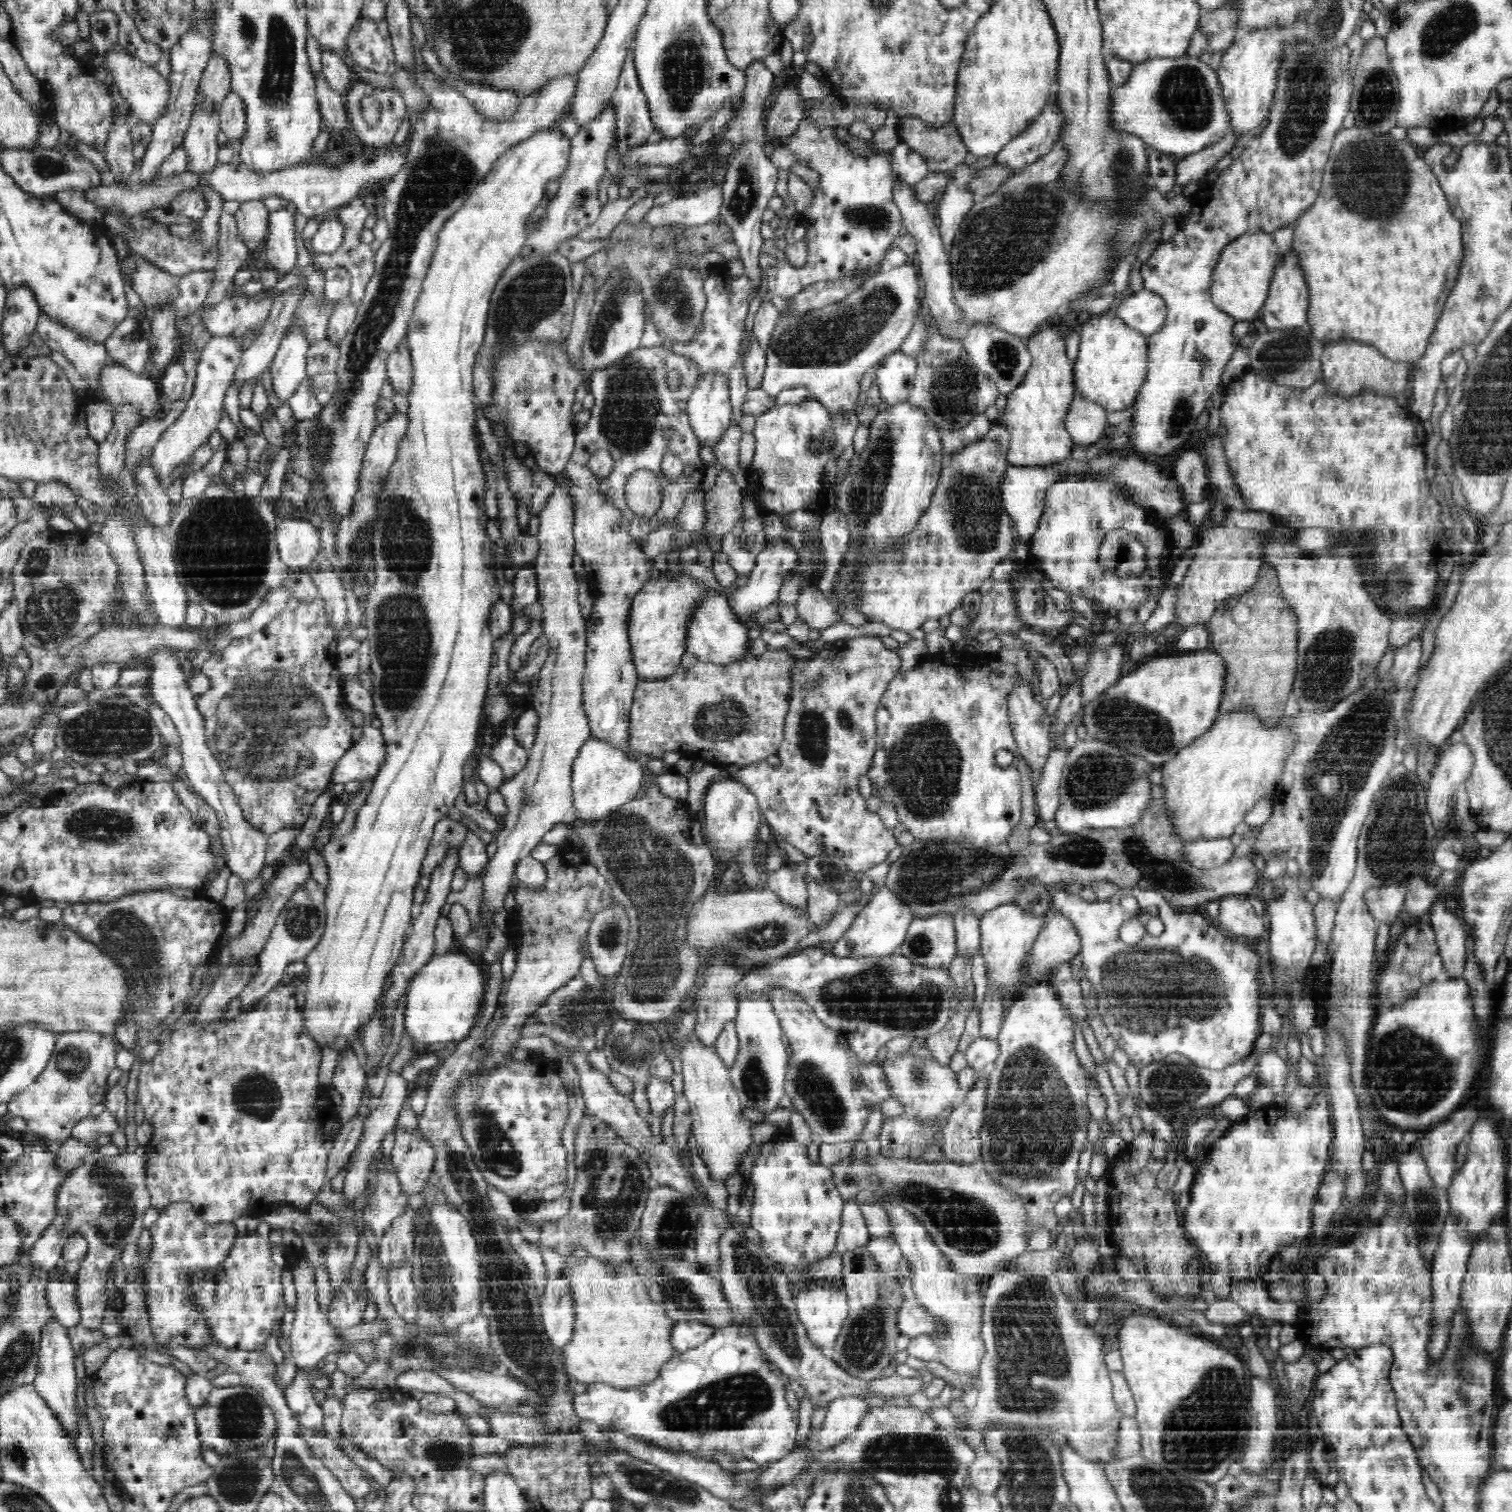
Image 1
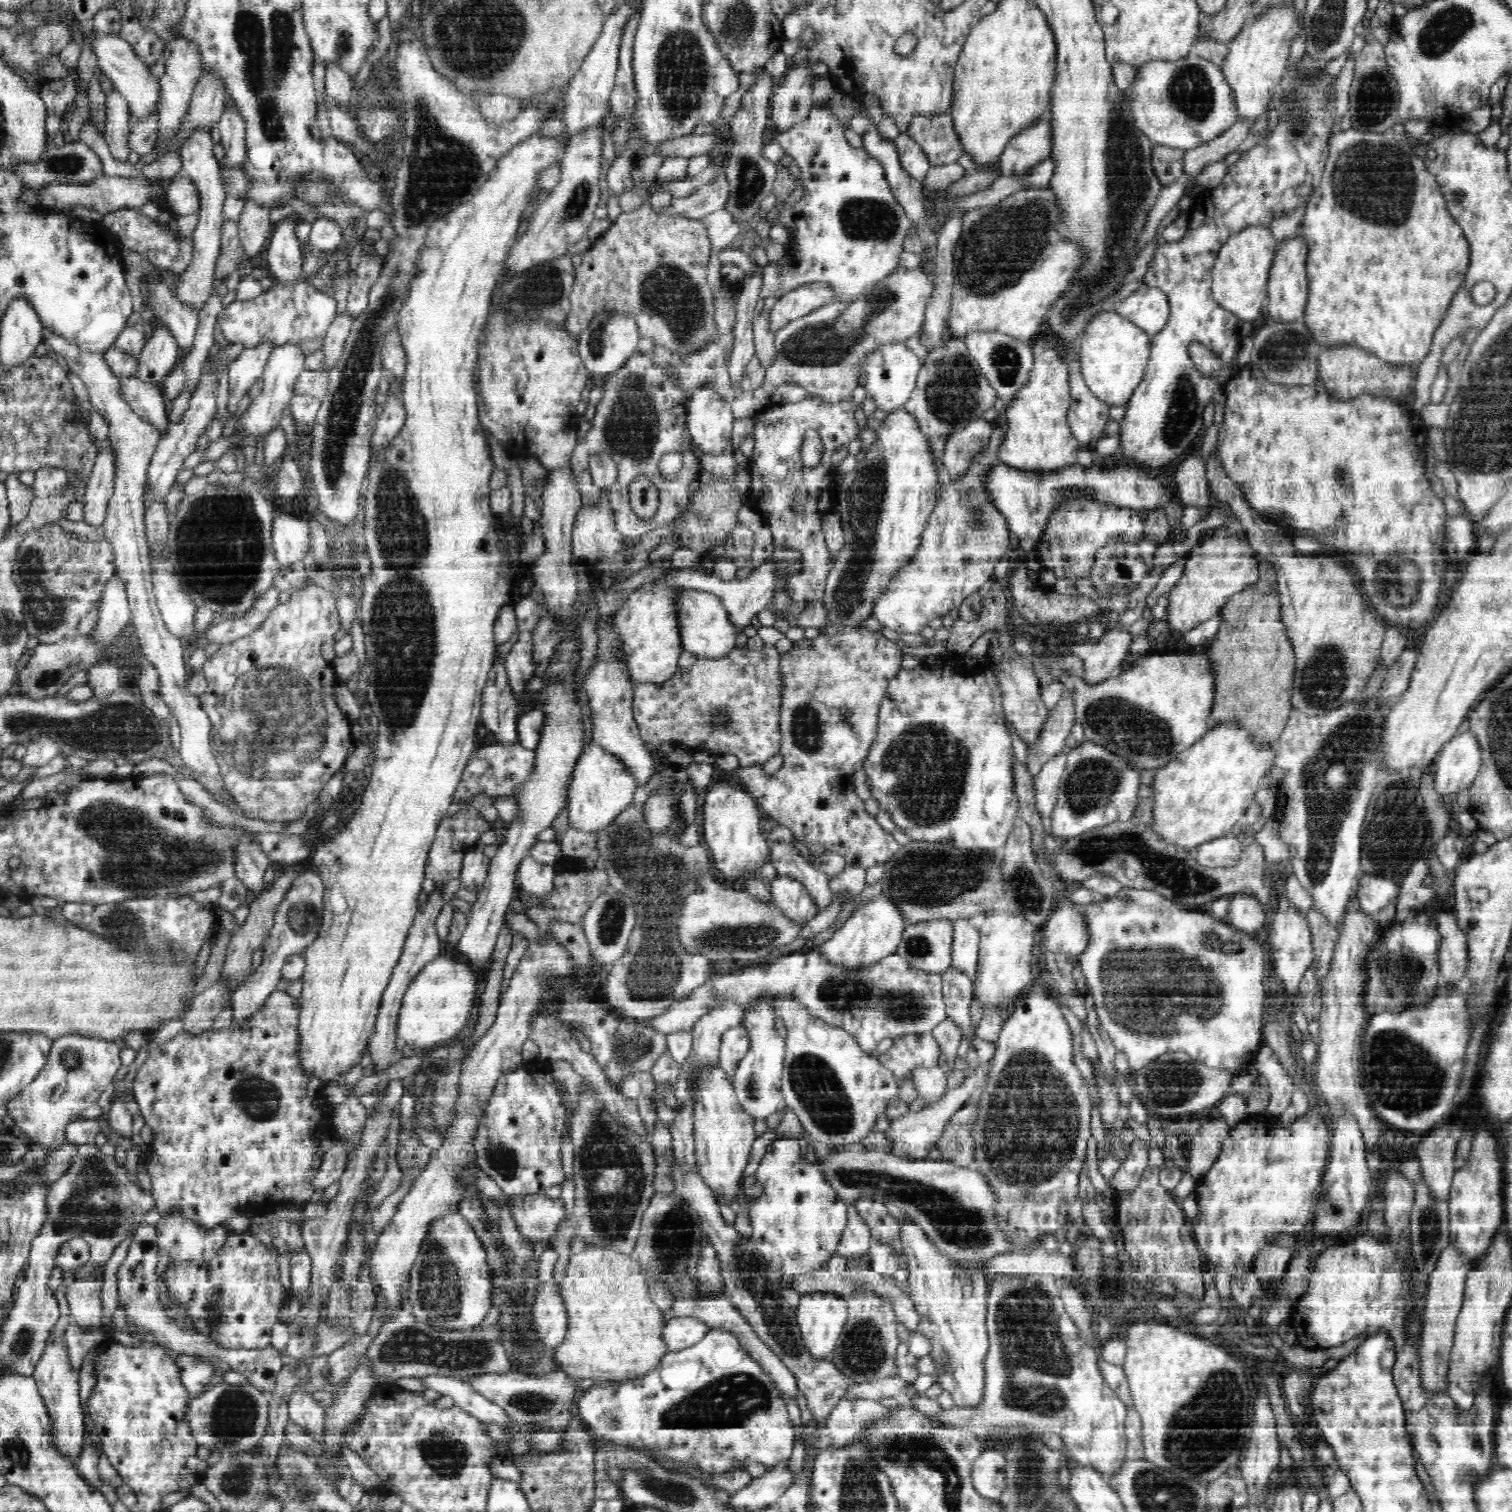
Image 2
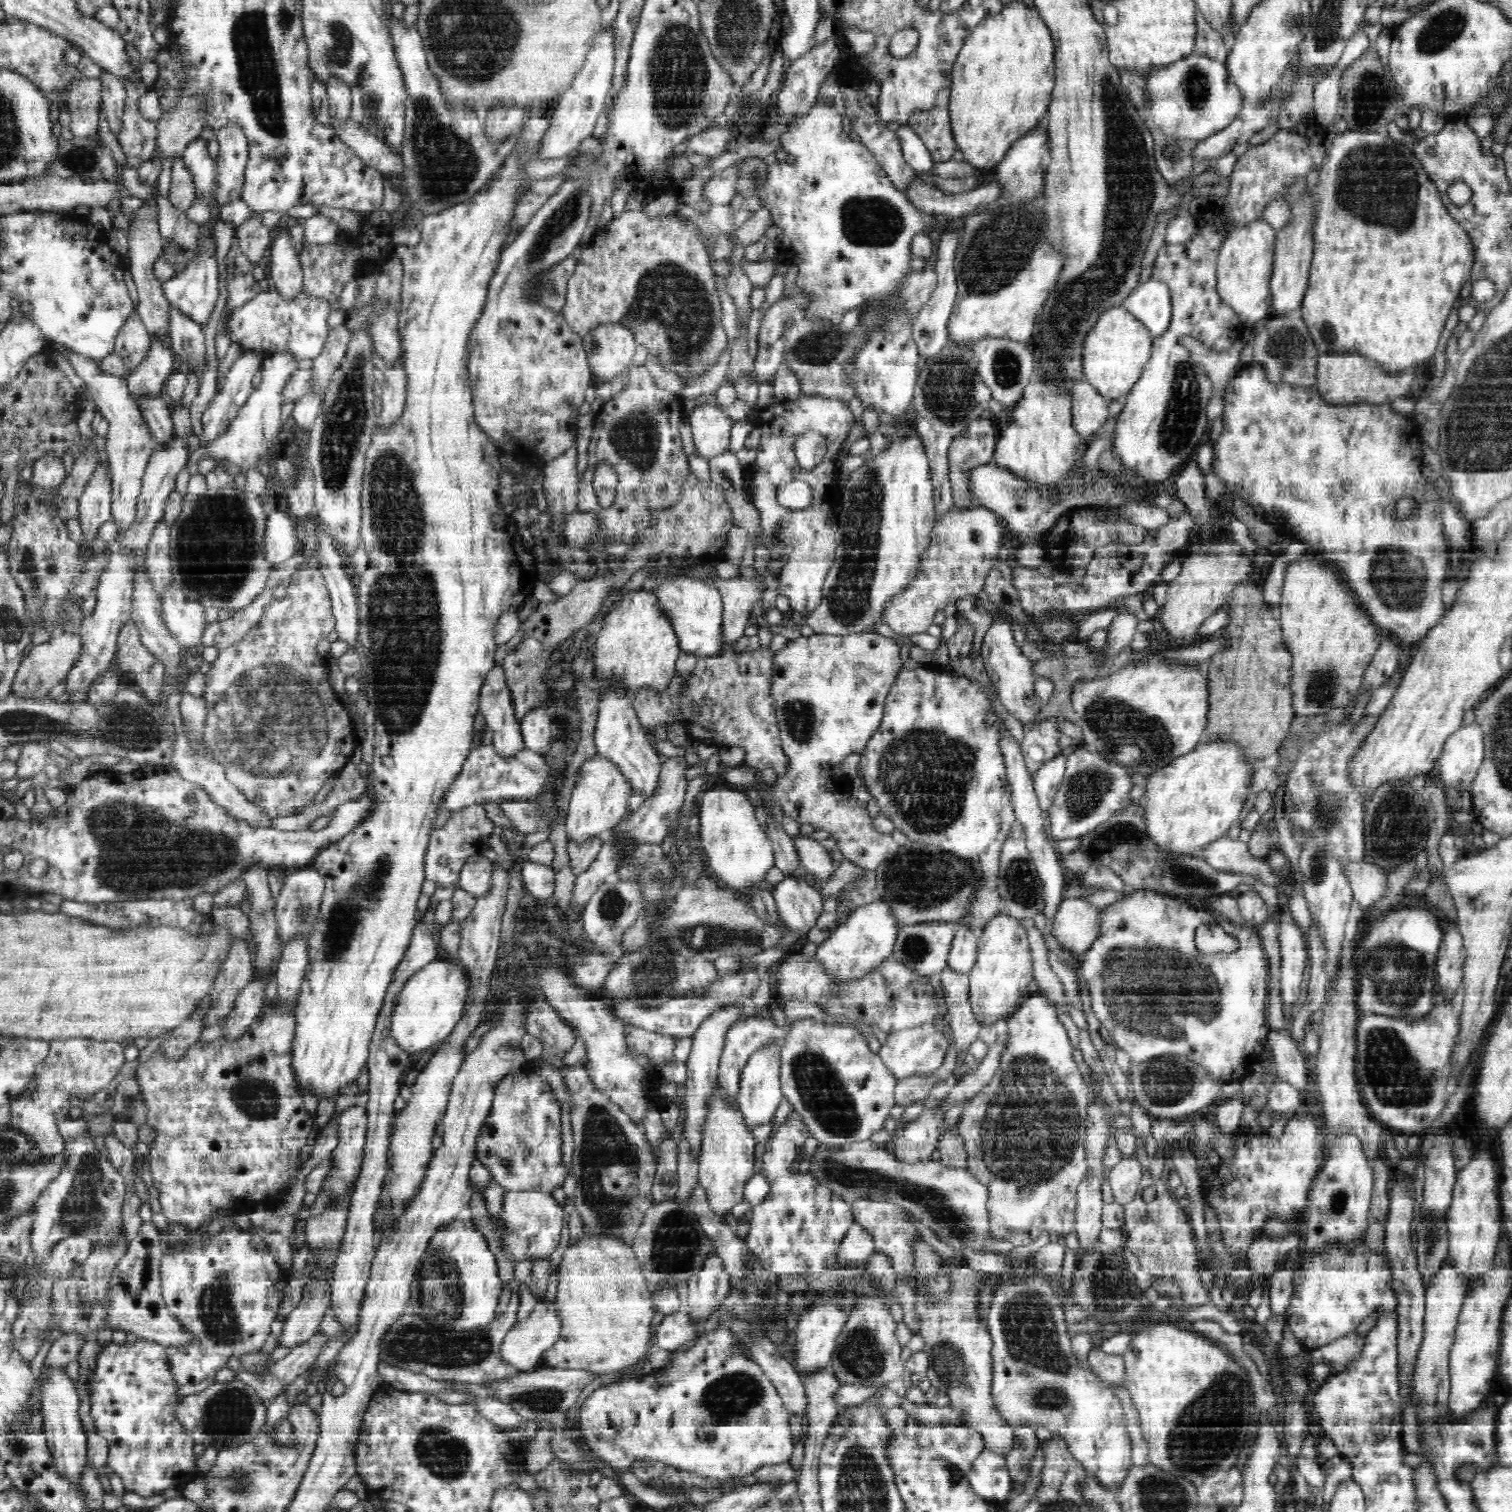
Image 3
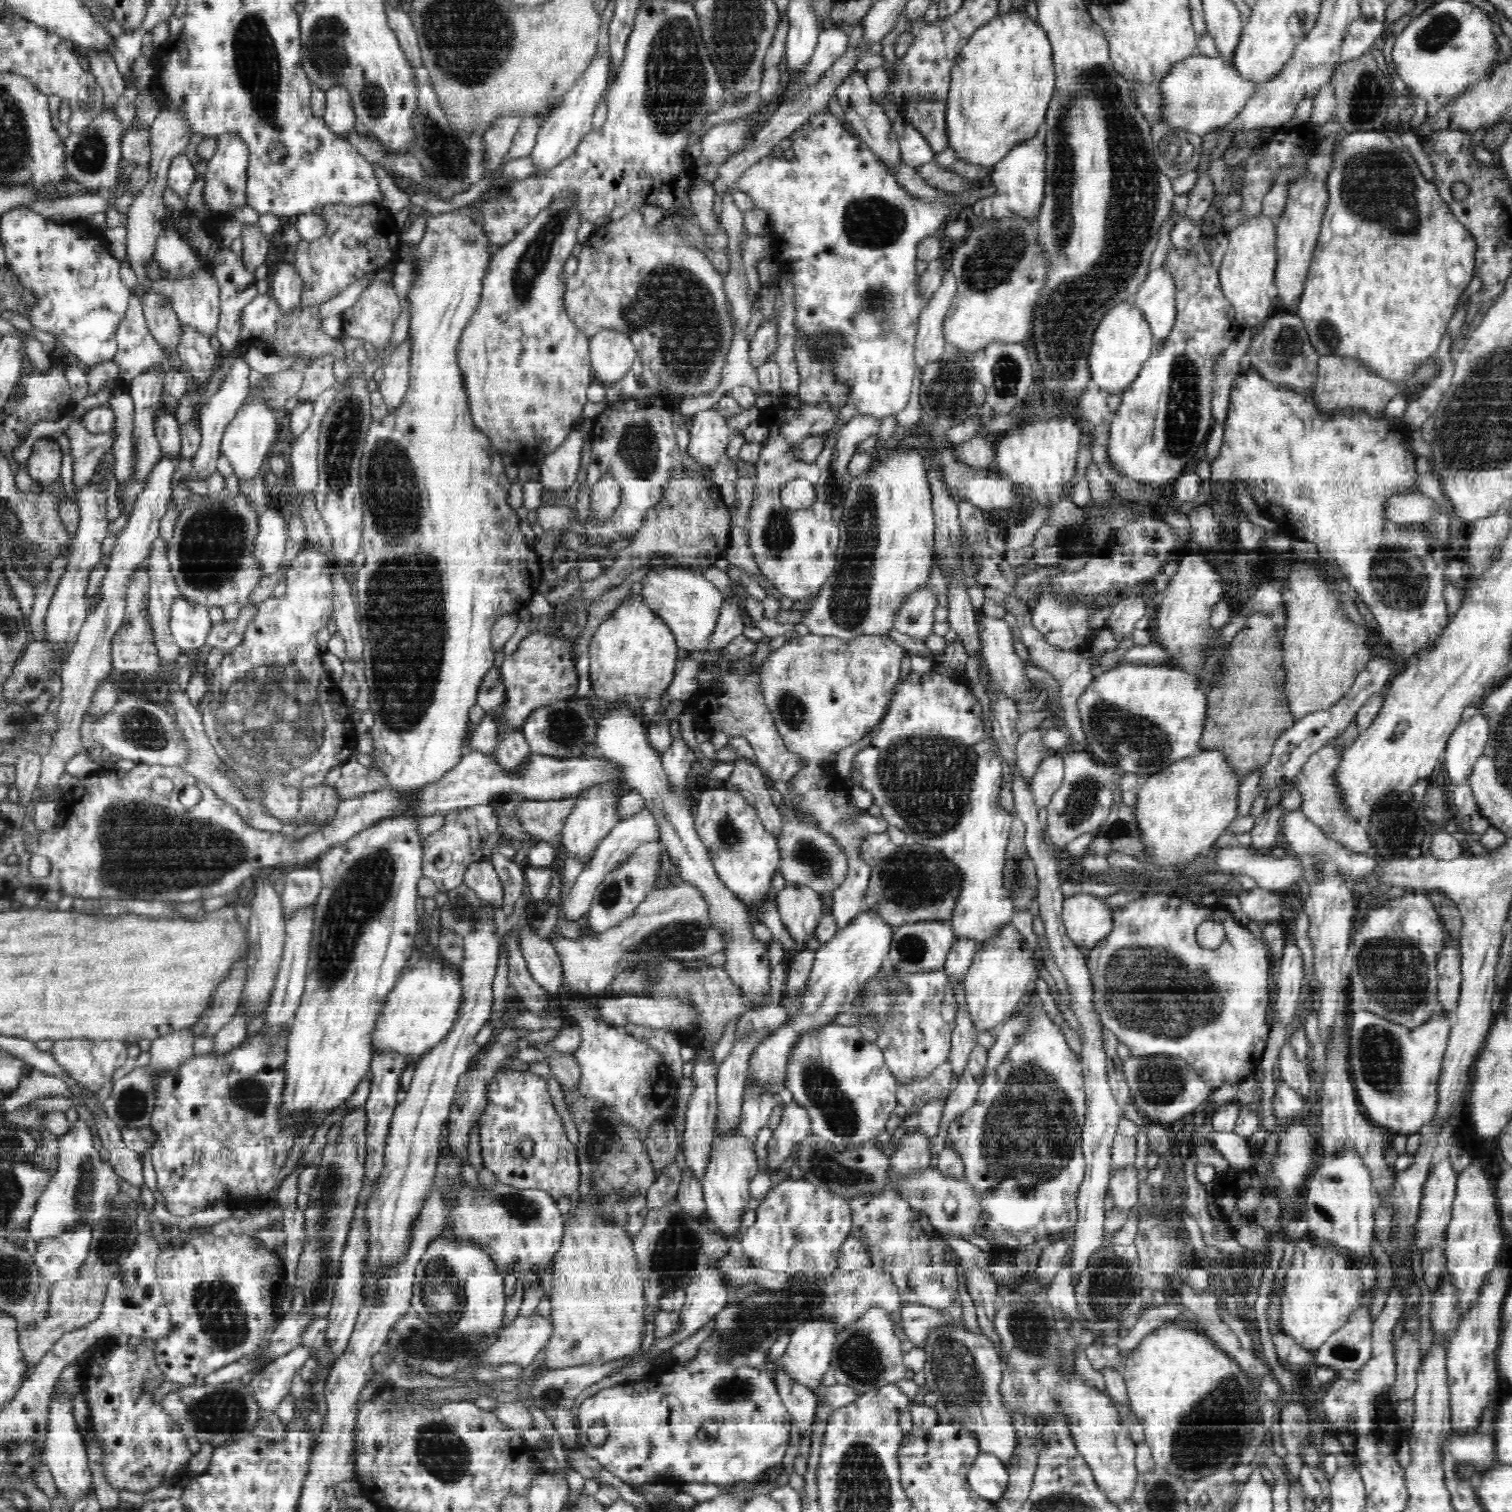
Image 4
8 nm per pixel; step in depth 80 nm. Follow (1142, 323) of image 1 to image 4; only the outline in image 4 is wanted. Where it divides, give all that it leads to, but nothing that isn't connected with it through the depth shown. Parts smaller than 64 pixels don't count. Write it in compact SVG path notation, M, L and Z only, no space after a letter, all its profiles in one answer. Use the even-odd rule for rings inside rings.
M1162 266L1147 274L1141 288L1130 298L1144 311L1156 342L1165 342L1173 331L1177 321L1176 294L1176 279L1167 266Z

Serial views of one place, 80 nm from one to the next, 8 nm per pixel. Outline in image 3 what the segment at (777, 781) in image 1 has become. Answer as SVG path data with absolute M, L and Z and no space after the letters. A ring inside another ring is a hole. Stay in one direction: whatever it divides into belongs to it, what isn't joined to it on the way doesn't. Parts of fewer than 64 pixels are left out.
M874 631L847 634L846 638L840 638L840 635L814 633L812 636L800 636L800 638L796 638L795 641L789 641L785 648L775 652L771 660L772 672L774 672L774 677L771 676L771 697L772 701L775 702L775 714L778 719L777 726L781 733L782 751L784 751L785 755L789 758L789 770L781 774L781 776L777 776L774 785L770 786L764 783L764 786L759 788L759 794L756 792L755 795L757 795L759 799L764 796L766 801L763 803L765 803L766 806L772 807L778 805L778 808L784 813L788 826L796 824L797 826L802 826L802 829L810 828L814 830L814 832L818 832L824 837L830 838L833 850L842 854L845 860L850 860L852 864L864 869L875 870L886 858L893 856L900 846L894 841L891 834L884 834L876 830L876 827L872 825L873 818L870 818L866 806L850 793L852 790L852 781L842 773L840 766L844 764L846 756L850 756L850 754L861 755L871 740L871 737L875 734L875 731L880 727L881 720L885 714L886 698L893 688L894 680L896 680L898 674L904 669L903 662L900 659L900 645L893 638L876 634Z

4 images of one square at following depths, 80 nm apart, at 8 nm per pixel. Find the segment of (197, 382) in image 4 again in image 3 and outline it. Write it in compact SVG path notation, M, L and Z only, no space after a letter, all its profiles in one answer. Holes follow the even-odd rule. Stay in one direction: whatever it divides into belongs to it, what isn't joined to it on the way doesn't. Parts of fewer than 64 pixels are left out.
M171 307L169 316L172 350L182 357L188 368L198 368L201 372L206 362L204 327L174 307Z

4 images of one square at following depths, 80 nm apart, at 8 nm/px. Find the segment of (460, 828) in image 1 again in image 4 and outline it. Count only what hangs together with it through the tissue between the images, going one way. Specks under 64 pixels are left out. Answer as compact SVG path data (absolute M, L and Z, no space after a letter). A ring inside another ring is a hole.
M470 806L445 815L442 828L432 832L422 842L423 876L434 881L435 887L442 892L454 890L463 883L463 874L474 861L490 861L492 853L498 853L498 847L506 837L498 828L498 819L492 806Z

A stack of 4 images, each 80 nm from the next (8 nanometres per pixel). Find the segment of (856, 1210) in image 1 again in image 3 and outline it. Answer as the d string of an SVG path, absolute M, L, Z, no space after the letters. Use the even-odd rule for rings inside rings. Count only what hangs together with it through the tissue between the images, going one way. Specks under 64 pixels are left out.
M854 1224L840 1243L838 1260L847 1269L862 1269L874 1252L874 1241L870 1234L862 1226Z

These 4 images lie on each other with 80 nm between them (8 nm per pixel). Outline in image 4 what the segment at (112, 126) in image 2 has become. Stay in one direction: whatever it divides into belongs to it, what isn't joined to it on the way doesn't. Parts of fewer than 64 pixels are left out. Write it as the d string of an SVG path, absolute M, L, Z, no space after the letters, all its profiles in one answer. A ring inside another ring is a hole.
M107 52L87 54L88 66L103 88L103 101L107 110L115 110L118 98L124 94L124 77L117 69L114 57Z

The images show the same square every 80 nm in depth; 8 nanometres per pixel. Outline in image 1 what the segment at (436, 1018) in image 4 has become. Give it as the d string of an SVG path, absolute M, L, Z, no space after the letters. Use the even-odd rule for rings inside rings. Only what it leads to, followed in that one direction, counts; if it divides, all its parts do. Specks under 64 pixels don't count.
M447 953L433 956L411 980L406 997L404 1031L414 1042L461 1041L470 1034L487 986L485 966L478 965L465 954Z

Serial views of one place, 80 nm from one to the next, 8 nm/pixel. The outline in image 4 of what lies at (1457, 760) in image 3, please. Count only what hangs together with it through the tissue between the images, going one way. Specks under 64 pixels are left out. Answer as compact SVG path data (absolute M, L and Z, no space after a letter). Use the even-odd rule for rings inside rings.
M1477 710L1468 721L1462 721L1450 736L1444 757L1444 770L1452 784L1468 783L1471 767L1482 754L1490 736L1487 718Z

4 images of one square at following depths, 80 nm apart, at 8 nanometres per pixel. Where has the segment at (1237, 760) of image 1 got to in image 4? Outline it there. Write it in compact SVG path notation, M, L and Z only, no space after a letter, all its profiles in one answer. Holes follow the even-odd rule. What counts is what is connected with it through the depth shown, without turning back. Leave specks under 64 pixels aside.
M1204 749L1147 777L1134 806L1143 860L1174 866L1193 861L1210 850L1230 822L1238 817L1238 779L1227 766L1225 756L1216 749Z

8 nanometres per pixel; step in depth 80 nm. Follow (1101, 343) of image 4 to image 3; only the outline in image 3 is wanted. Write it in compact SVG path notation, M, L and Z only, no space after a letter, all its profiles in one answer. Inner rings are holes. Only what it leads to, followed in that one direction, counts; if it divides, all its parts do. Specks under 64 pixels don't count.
M1119 305L1105 310L1086 336L1082 349L1084 379L1106 398L1123 400L1138 382L1145 364L1150 360L1154 339L1148 329L1125 307Z

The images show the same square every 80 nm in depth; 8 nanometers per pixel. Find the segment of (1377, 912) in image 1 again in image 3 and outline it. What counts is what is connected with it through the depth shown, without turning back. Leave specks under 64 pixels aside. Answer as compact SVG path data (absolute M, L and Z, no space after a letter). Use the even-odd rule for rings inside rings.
M1365 859L1360 862L1346 862L1344 873L1352 887L1353 900L1367 912L1374 909L1377 900L1386 894L1387 874L1375 864L1368 864Z

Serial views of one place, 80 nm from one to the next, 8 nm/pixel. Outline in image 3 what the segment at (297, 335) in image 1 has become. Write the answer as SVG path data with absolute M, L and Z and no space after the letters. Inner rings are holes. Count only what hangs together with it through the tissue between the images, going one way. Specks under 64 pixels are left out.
M276 351L266 356L261 367L261 383L250 393L248 402L239 410L238 416L231 420L226 432L213 443L202 444L189 453L188 465L198 465L200 460L211 456L217 462L227 459L238 466L245 475L248 469L256 469L258 465L256 463L267 455L272 441L280 432L282 424L280 412L282 412L282 404L285 403L282 401L282 386L286 386L292 372L299 369L298 362L296 357L286 351Z

